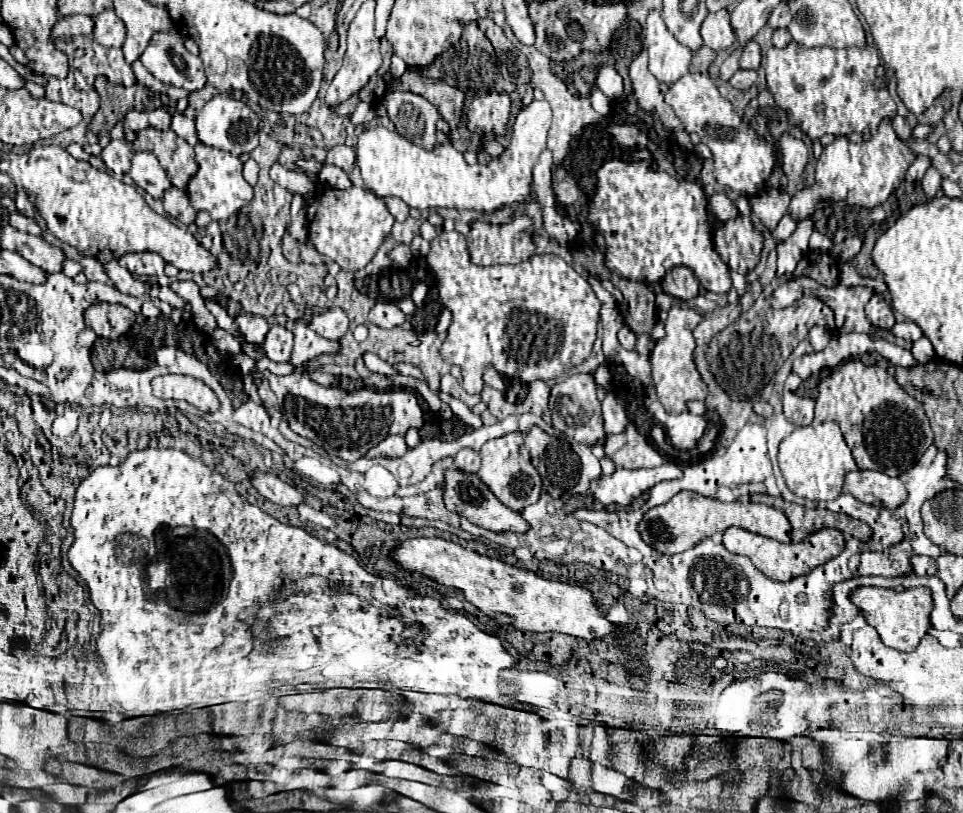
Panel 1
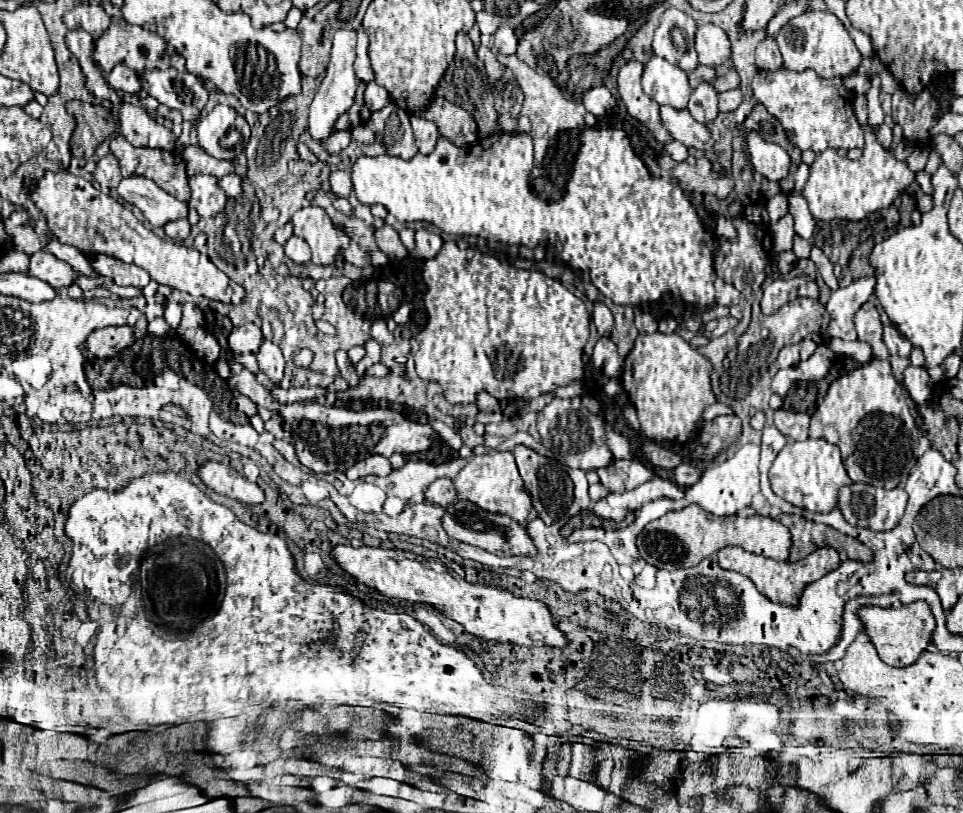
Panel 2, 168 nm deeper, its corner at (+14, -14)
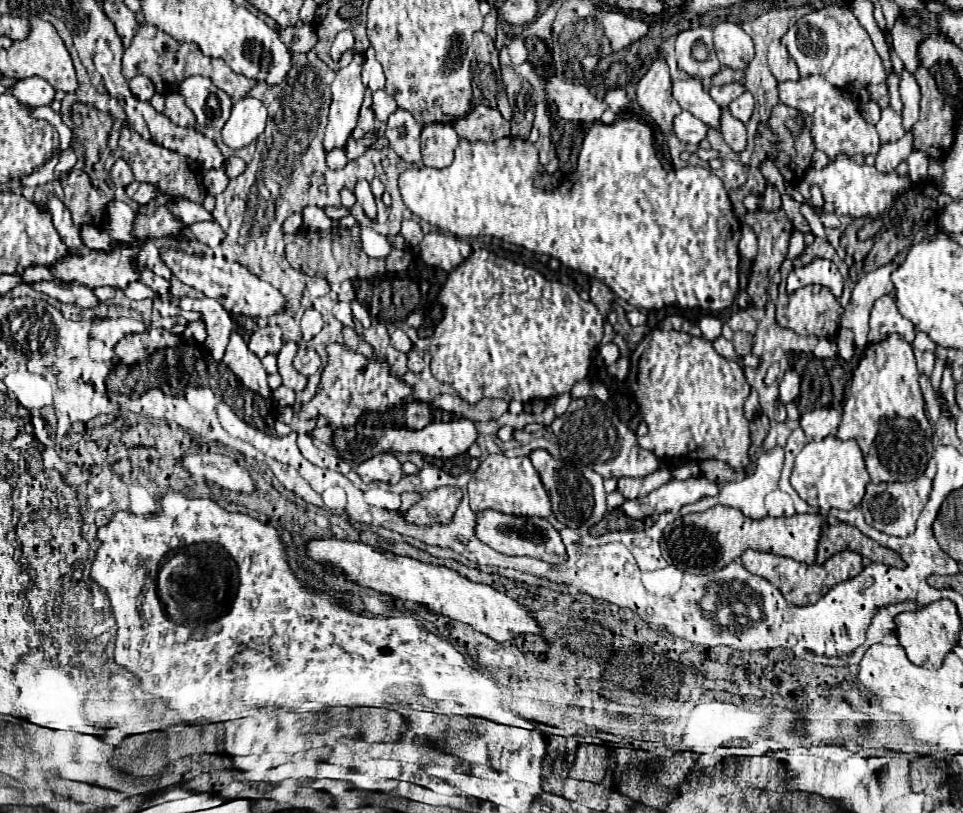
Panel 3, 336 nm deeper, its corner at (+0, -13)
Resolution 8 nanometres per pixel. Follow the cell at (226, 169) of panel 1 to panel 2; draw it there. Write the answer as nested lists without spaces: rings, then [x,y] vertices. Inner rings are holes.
[[[193,175],[189,177],[191,197],[187,205],[199,213],[199,217],[215,217],[223,213],[227,195],[219,185],[219,179],[215,175]]]

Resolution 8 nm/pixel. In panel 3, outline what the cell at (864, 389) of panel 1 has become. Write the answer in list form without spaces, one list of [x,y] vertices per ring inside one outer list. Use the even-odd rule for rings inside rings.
[[[889,334],[881,342],[873,342],[865,348],[859,366],[853,372],[851,386],[845,392],[843,404],[843,422],[837,430],[837,438],[841,440],[857,440],[865,454],[867,472],[873,484],[881,482],[911,482],[919,478],[929,462],[929,442],[933,438],[933,428],[925,416],[925,402],[919,388],[919,370],[915,366],[915,356],[911,344],[901,334]]]

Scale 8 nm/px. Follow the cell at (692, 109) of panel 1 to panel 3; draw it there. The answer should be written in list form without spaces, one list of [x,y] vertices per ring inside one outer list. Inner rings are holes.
[[[683,110],[681,114],[675,116],[673,132],[685,144],[699,144],[707,136],[707,126],[699,118],[695,118],[691,112]]]

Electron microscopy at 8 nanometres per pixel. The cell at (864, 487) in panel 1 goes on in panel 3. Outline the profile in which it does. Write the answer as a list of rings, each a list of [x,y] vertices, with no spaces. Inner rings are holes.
[[[919,476],[913,482],[891,482],[891,484],[867,484],[865,498],[861,502],[861,510],[865,514],[865,520],[869,526],[873,526],[879,532],[891,534],[891,536],[907,536],[913,534],[915,522],[927,504],[931,492],[931,478]]]

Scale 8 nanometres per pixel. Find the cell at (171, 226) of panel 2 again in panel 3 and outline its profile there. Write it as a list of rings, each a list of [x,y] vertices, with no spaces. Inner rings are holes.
[[[195,222],[195,224],[189,226],[189,230],[193,232],[193,236],[199,242],[203,242],[211,248],[215,248],[225,238],[225,232],[217,222]]]

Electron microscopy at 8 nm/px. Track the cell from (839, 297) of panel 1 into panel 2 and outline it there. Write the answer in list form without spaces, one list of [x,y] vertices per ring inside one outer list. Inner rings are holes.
[[[865,277],[865,279],[857,279],[853,281],[849,287],[837,289],[831,293],[825,309],[829,313],[829,327],[827,327],[827,335],[845,339],[845,341],[855,341],[857,333],[855,333],[855,325],[853,325],[853,315],[859,311],[859,307],[863,303],[869,301],[869,297],[873,295],[875,289],[875,279],[873,277]]]

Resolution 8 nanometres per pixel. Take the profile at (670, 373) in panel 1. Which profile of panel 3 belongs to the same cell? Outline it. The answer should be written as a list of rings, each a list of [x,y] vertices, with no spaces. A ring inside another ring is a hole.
[[[651,330],[639,344],[637,372],[631,388],[639,402],[641,416],[649,426],[649,432],[637,438],[641,448],[651,450],[659,458],[683,456],[699,462],[715,458],[729,464],[735,472],[745,472],[749,468],[747,450],[751,446],[751,436],[749,420],[743,416],[743,402],[751,388],[743,376],[743,368],[735,360],[719,356],[711,342],[677,330]]]

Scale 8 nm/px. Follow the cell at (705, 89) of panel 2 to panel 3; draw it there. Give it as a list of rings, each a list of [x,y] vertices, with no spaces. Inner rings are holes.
[[[723,110],[721,134],[723,134],[725,142],[731,146],[731,150],[735,150],[735,152],[745,150],[745,146],[747,146],[747,130],[745,130],[743,122],[739,122],[737,118],[733,118],[729,114],[729,110]]]

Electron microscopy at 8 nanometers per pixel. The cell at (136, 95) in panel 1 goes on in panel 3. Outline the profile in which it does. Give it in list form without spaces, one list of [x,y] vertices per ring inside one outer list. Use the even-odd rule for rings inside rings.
[[[82,103],[71,106],[71,120],[75,122],[77,142],[84,147],[84,171],[89,173],[99,161],[100,150],[107,147],[113,120],[109,114],[101,114]]]

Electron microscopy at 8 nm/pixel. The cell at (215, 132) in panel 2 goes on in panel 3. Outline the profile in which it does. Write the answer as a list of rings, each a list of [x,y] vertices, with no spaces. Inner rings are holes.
[[[243,98],[233,104],[231,118],[223,126],[223,142],[231,148],[243,148],[257,140],[267,122],[267,108],[257,98]]]

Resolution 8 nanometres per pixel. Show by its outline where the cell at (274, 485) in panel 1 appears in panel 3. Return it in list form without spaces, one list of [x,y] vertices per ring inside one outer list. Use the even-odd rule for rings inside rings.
[[[187,454],[177,460],[193,478],[219,484],[221,488],[233,492],[253,492],[253,480],[247,468],[239,466],[235,460],[223,454]]]

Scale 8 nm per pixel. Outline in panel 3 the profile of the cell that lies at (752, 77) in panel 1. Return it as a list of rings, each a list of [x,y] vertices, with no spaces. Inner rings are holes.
[[[745,90],[737,100],[733,100],[733,102],[729,104],[729,112],[731,112],[737,120],[741,120],[741,122],[747,122],[747,120],[751,118],[753,110],[755,110],[755,100],[753,100],[751,92],[747,92],[747,90]]]

